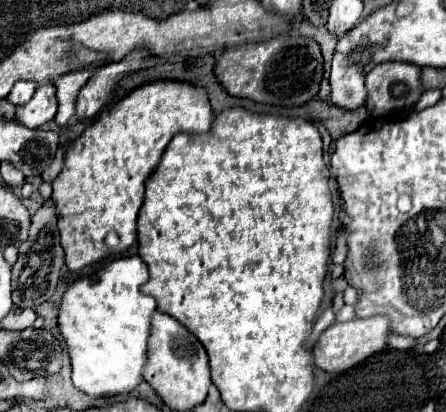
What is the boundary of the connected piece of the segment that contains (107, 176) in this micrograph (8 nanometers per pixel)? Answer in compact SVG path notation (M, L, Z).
M156 81L134 89L128 97L104 111L66 151L64 169L52 181L52 201L56 203L58 231L66 253L66 267L80 273L84 267L126 253L136 243L136 215L144 201L144 181L160 163L164 149L178 133L208 133L212 127L212 109L200 87L174 81Z

